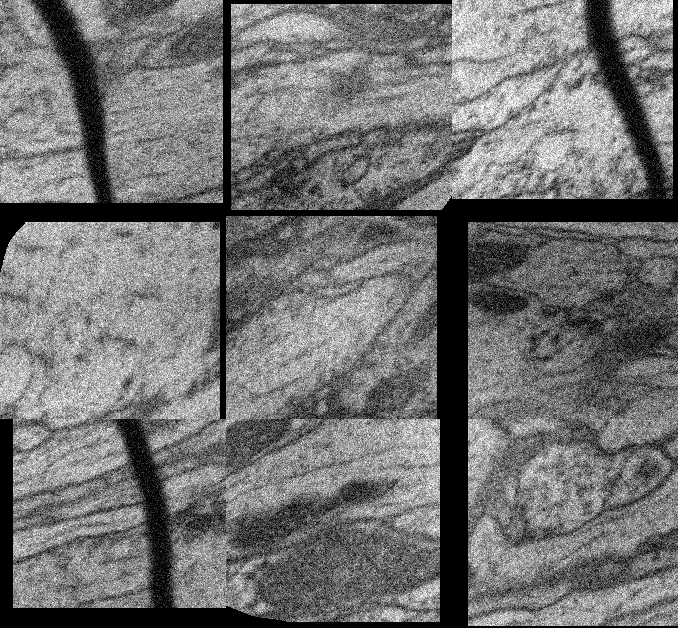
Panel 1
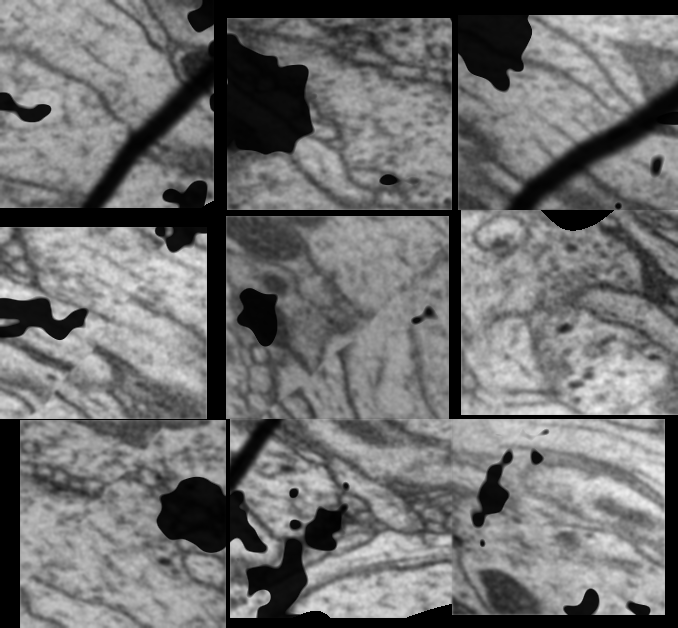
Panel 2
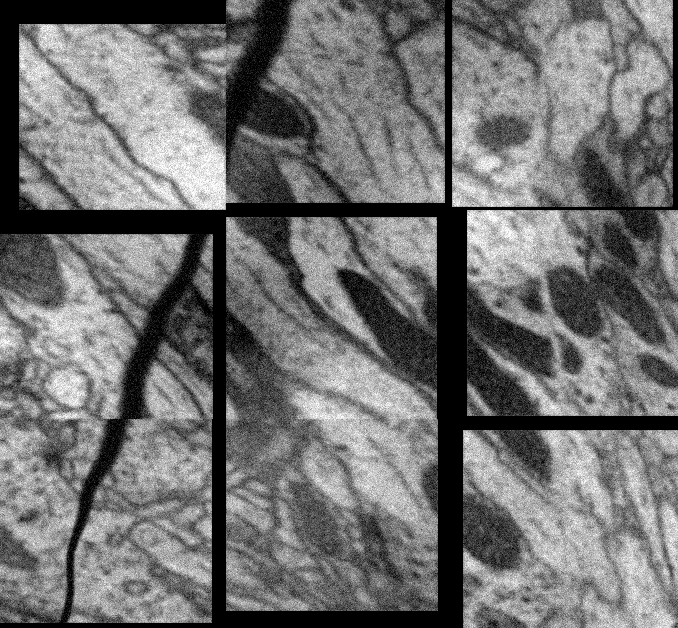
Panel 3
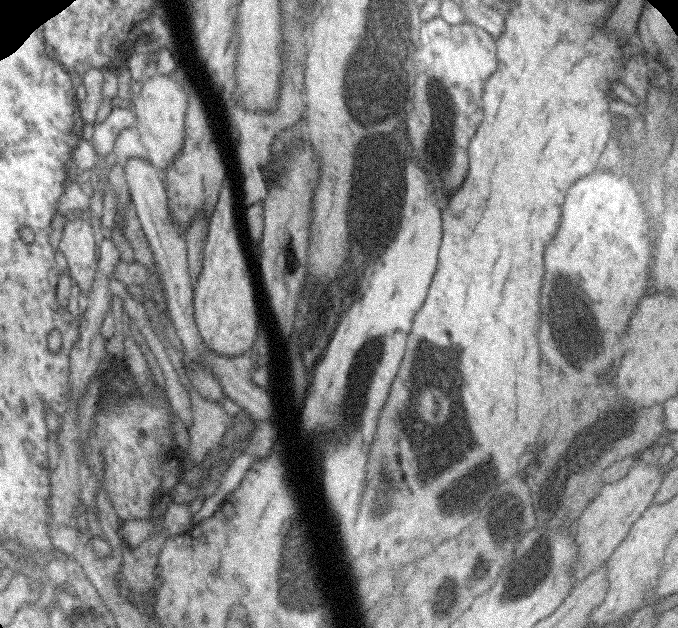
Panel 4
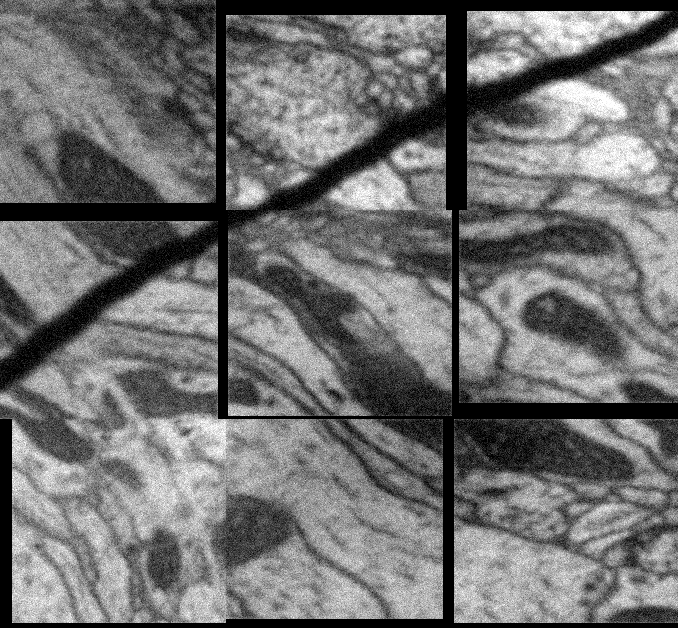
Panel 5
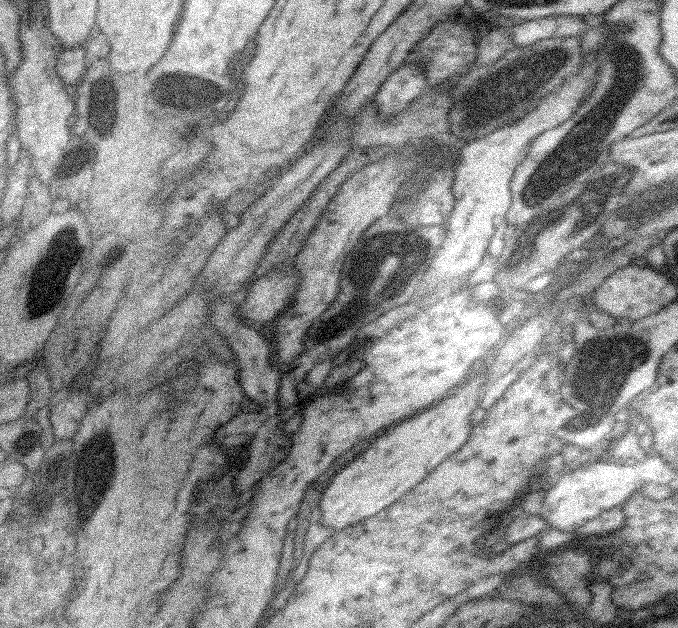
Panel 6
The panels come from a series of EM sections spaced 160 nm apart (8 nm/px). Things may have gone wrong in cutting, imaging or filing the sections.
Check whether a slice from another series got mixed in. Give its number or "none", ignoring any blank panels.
none

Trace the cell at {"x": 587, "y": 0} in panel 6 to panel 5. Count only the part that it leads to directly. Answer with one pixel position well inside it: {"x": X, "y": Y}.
{"x": 611, "y": 516}

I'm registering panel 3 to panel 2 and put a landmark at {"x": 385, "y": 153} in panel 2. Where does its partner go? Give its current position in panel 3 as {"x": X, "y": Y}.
{"x": 176, "y": 455}

